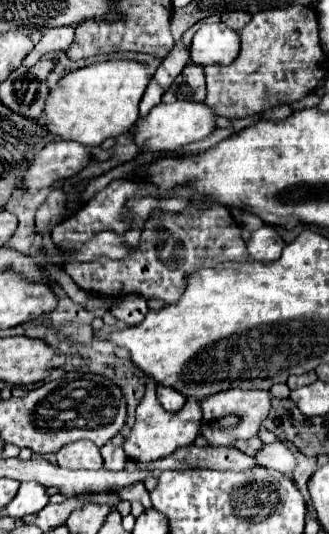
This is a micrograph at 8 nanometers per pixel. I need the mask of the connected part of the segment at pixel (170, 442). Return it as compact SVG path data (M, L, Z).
M135 368L134 373L136 376L145 379L146 395L136 407L136 423L132 427L130 437L124 441L124 453L126 453L126 457L130 461L148 465L148 463L152 463L156 459L164 459L164 457L172 455L180 447L192 445L196 435L198 435L198 425L200 425L200 419L202 419L202 411L200 411L198 401L186 401L182 413L166 413L162 409L162 405L158 405L154 380L144 375L139 369Z

